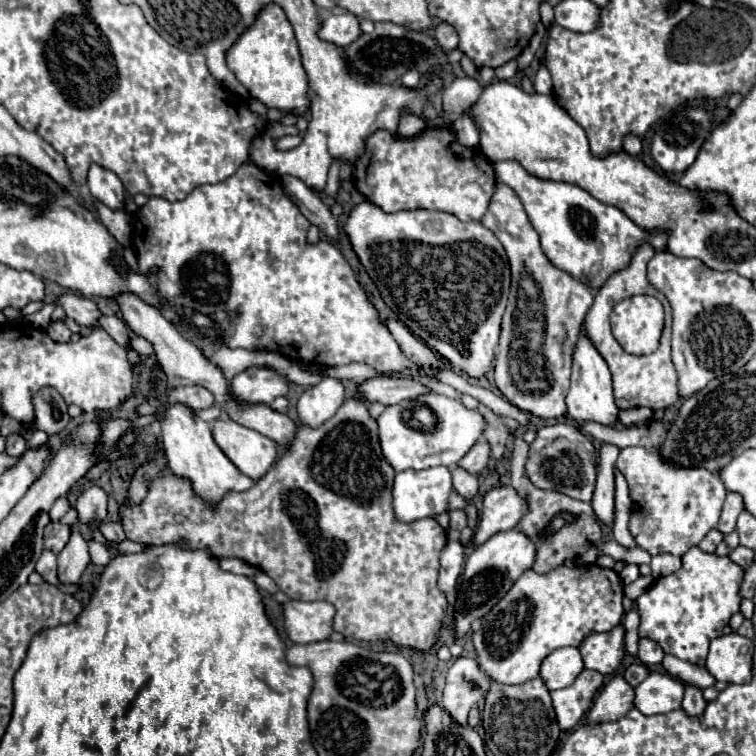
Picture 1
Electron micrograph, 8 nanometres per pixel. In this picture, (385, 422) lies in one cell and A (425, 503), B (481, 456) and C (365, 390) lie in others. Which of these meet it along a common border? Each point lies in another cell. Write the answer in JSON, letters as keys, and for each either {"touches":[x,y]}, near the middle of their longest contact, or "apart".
{"A":{"touches":[423,469]},"B":{"touches":[465,453]},"C":{"touches":[408,399]}}

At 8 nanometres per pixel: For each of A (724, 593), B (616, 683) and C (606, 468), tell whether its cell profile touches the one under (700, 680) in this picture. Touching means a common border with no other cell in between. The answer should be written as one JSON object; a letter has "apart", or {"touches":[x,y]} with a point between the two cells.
{"A":{"touches":[684,660]},"B":"apart","C":"apart"}

